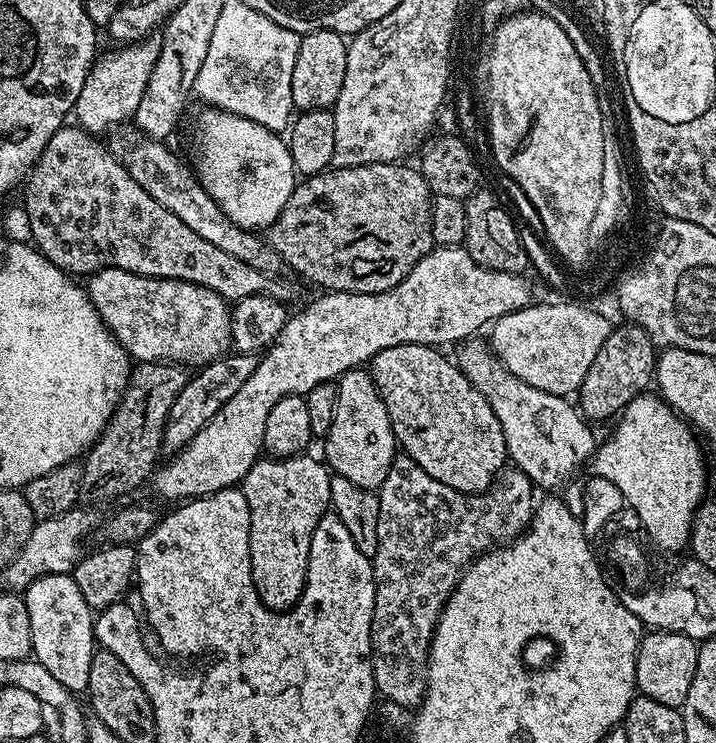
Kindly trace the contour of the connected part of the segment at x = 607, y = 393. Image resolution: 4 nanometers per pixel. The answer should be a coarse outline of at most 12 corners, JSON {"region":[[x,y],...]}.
{"region":[[624,322],[602,342],[578,407],[619,417],[654,380],[657,345]]}

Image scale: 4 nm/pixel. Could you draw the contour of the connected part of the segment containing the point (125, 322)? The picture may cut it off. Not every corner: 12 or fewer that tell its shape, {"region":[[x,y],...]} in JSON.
{"region":[[117,268],[88,297],[133,361],[232,348],[214,290]]}

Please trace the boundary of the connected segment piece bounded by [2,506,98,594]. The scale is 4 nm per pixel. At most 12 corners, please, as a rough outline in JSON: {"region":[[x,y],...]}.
{"region":[[77,506],[37,520],[18,558],[2,570],[20,594],[50,574],[69,575],[95,528]]}

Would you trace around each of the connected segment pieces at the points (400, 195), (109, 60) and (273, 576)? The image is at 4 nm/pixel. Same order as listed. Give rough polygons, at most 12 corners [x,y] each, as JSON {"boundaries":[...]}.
{"boundaries":[[[407,163],[301,179],[268,245],[320,290],[398,286],[434,247]],[[160,36],[93,63],[74,120],[101,134],[131,121]],[[309,454],[245,474],[250,570],[275,612],[304,589],[333,473]]]}

